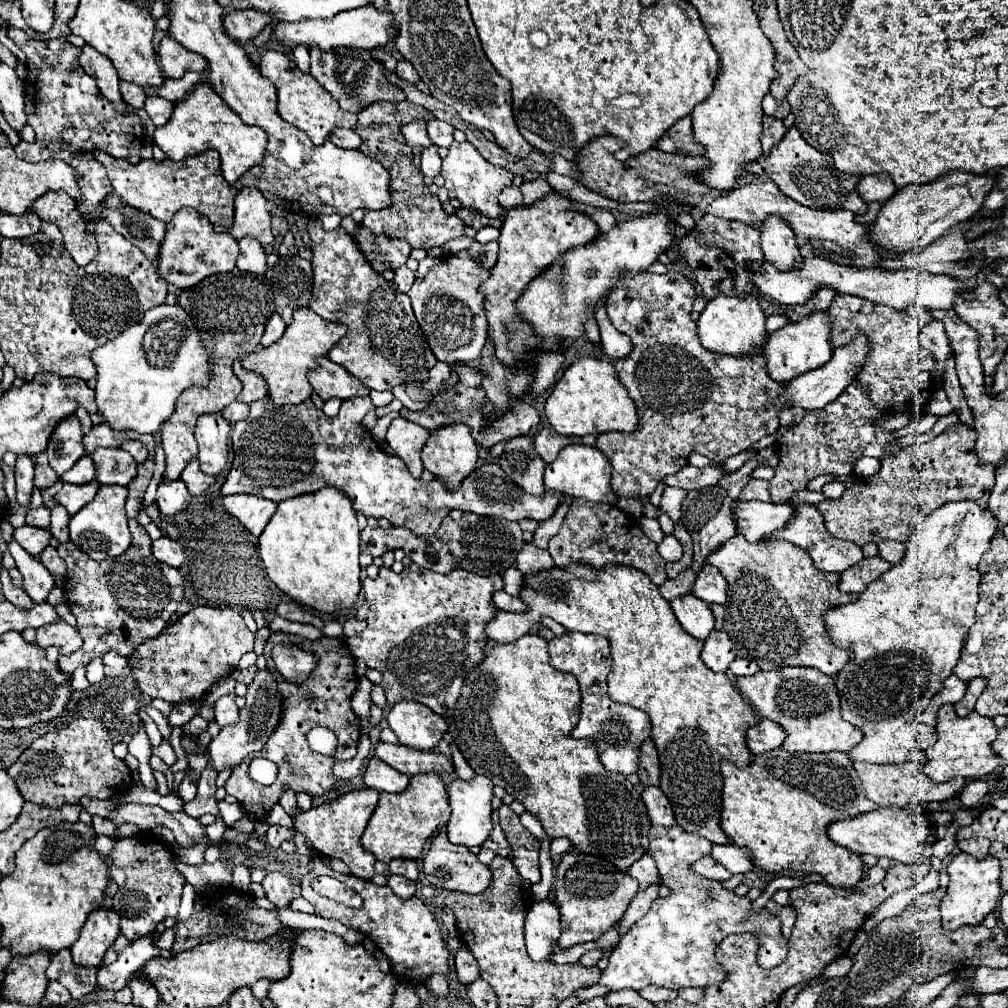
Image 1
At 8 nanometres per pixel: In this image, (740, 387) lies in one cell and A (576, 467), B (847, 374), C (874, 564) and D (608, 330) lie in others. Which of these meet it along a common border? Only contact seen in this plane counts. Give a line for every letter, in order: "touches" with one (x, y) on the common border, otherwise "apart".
A: touches (611, 470)
B: touches (785, 399)
C: apart
D: touches (623, 334)

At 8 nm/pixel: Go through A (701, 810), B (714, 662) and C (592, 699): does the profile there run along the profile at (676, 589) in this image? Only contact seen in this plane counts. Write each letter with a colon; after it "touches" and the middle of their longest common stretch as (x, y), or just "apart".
A: touches (661, 595)
B: apart
C: apart

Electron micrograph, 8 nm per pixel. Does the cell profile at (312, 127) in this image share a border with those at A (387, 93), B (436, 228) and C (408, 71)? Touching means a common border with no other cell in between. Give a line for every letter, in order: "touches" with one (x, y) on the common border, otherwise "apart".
A: touches (331, 95)
B: touches (356, 122)
C: apart

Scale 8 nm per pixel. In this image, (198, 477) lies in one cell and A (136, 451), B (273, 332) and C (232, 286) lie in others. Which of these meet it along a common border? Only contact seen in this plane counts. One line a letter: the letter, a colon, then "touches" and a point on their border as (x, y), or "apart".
A: apart
B: apart
C: touches (185, 466)

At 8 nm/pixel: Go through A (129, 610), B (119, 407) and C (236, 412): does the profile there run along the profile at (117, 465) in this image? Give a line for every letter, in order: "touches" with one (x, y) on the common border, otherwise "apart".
A: touches (134, 476)
B: apart
C: apart

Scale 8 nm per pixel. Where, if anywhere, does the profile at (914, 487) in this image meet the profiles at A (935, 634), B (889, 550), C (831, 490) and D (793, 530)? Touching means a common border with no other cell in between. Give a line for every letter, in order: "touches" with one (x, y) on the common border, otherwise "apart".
A: touches (943, 505)
B: touches (888, 538)
C: touches (836, 498)
D: touches (833, 534)

